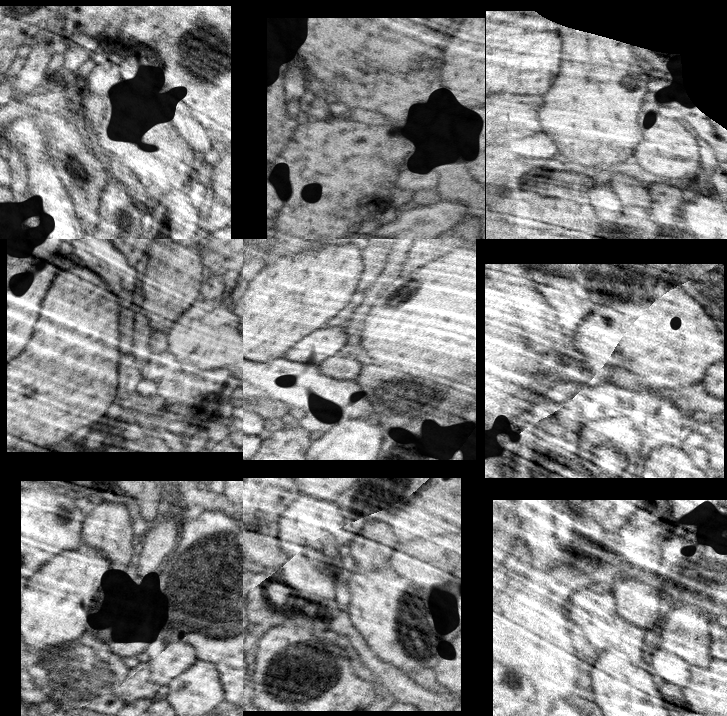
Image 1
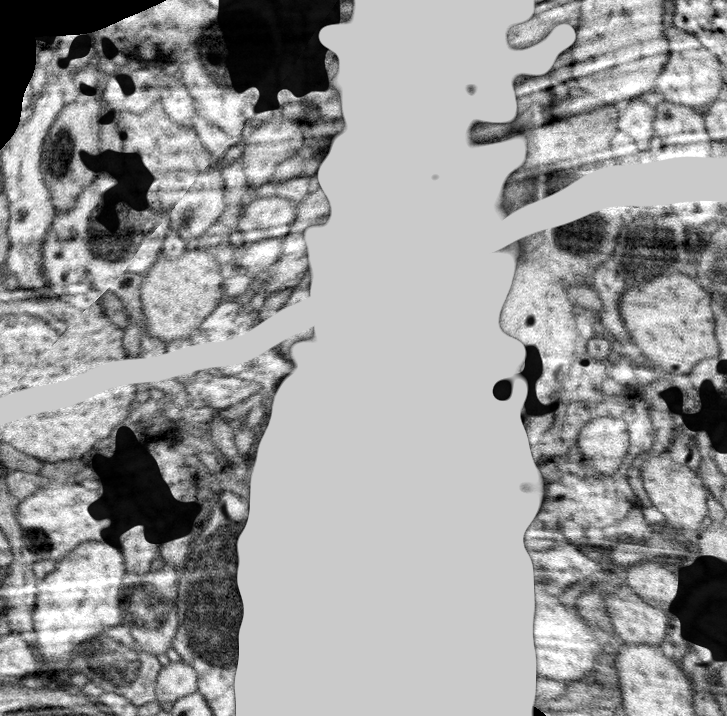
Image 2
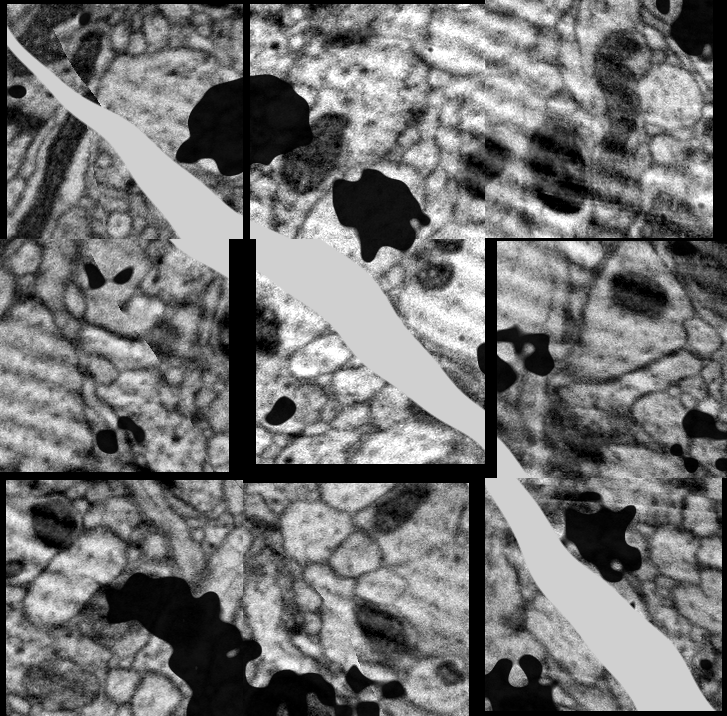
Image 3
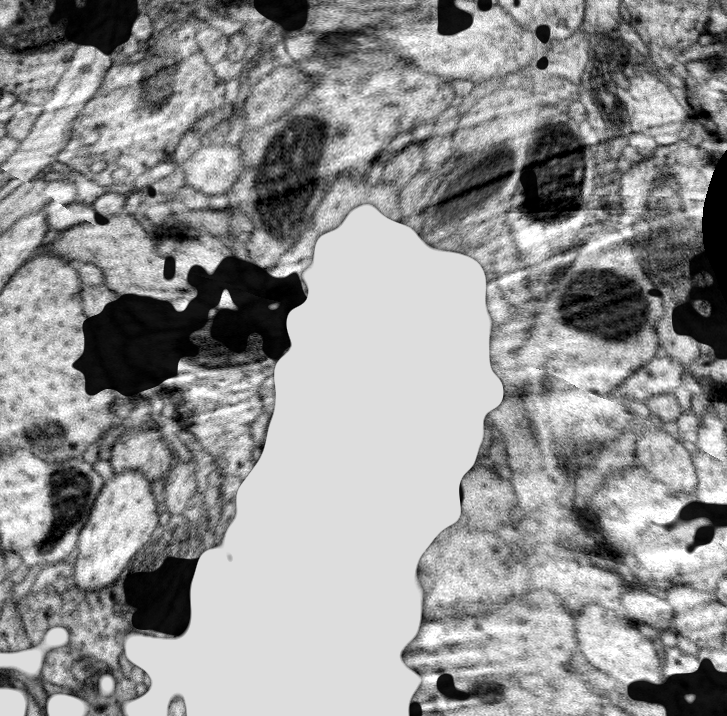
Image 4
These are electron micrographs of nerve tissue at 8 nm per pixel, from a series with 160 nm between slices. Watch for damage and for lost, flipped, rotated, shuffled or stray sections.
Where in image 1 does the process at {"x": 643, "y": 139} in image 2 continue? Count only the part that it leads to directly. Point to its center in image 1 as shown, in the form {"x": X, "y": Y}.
{"x": 633, "y": 193}

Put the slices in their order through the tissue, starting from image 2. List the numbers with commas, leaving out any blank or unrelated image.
2, 1, 3, 4

